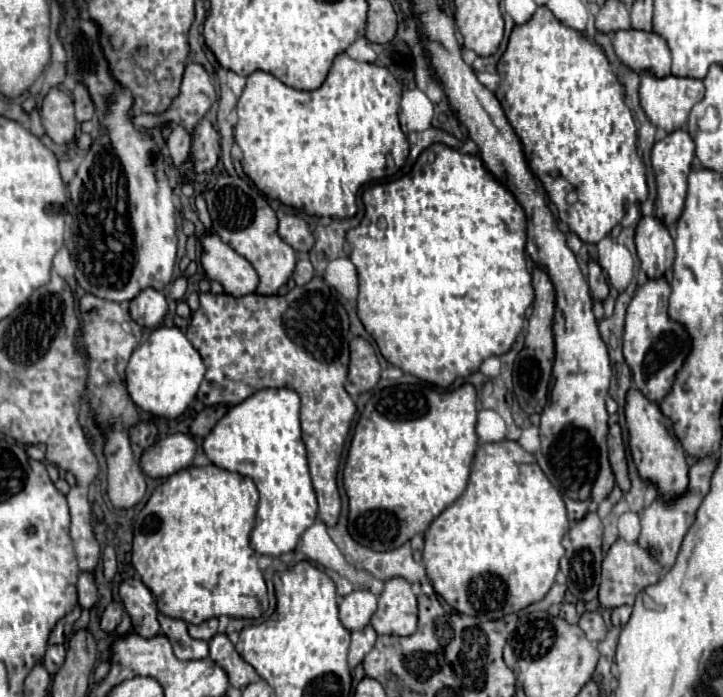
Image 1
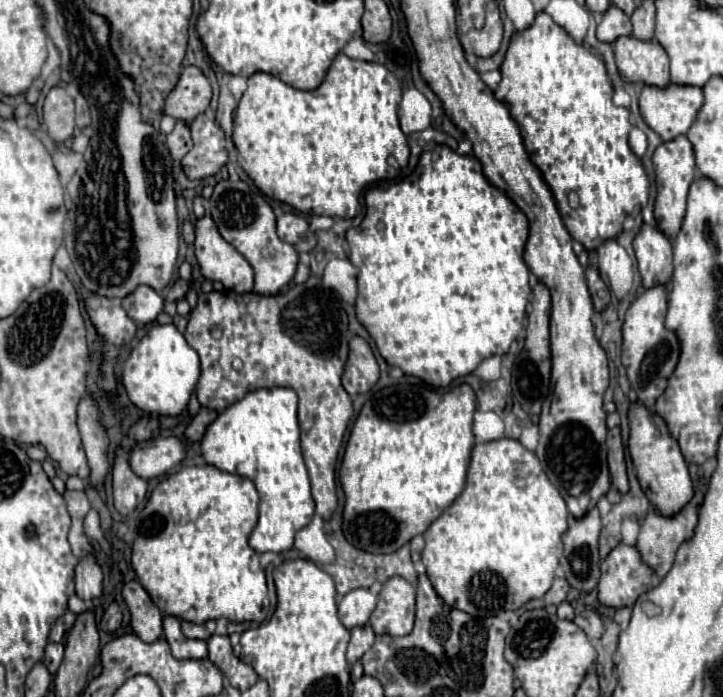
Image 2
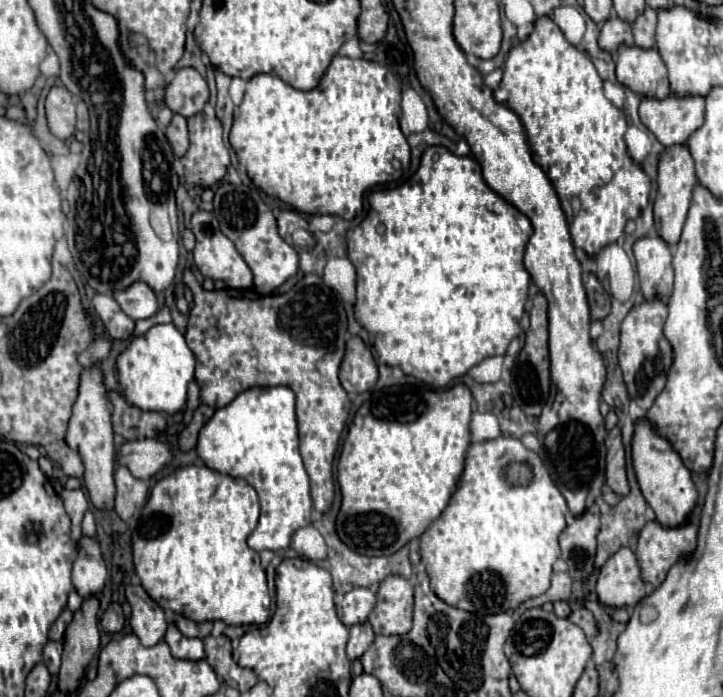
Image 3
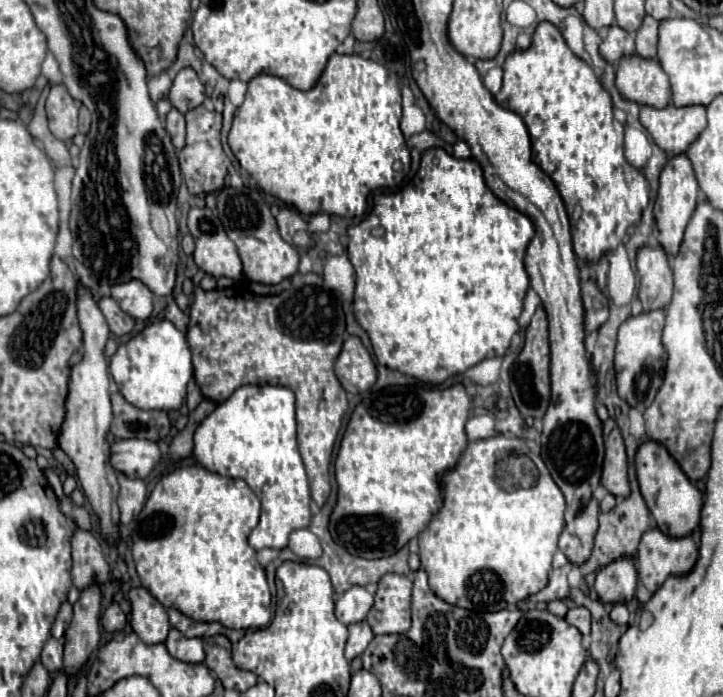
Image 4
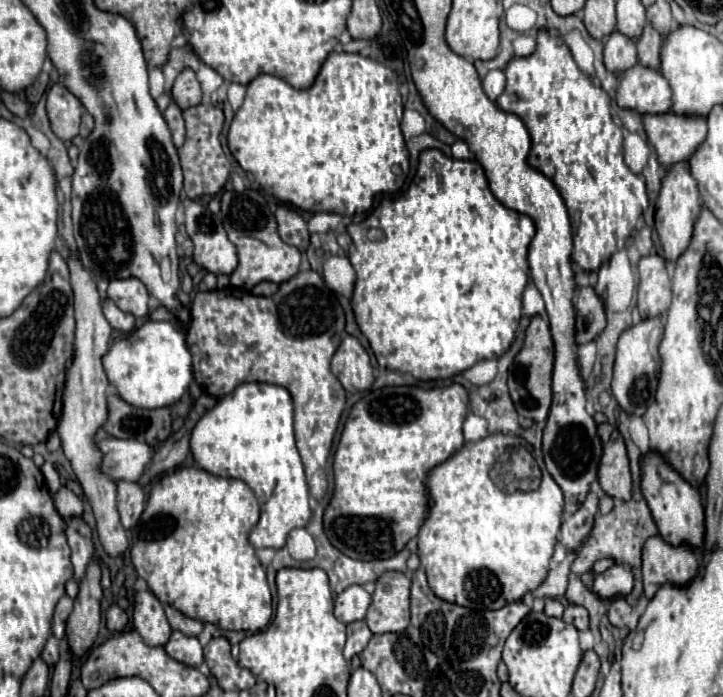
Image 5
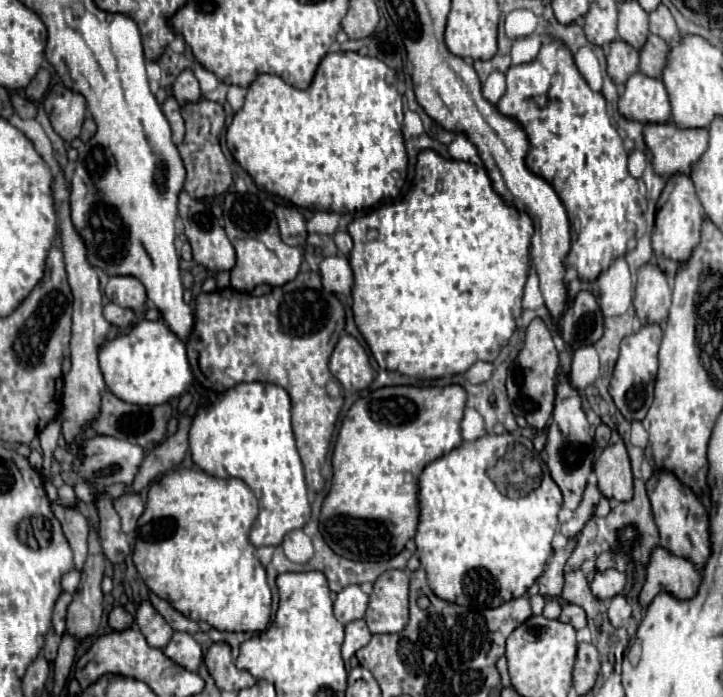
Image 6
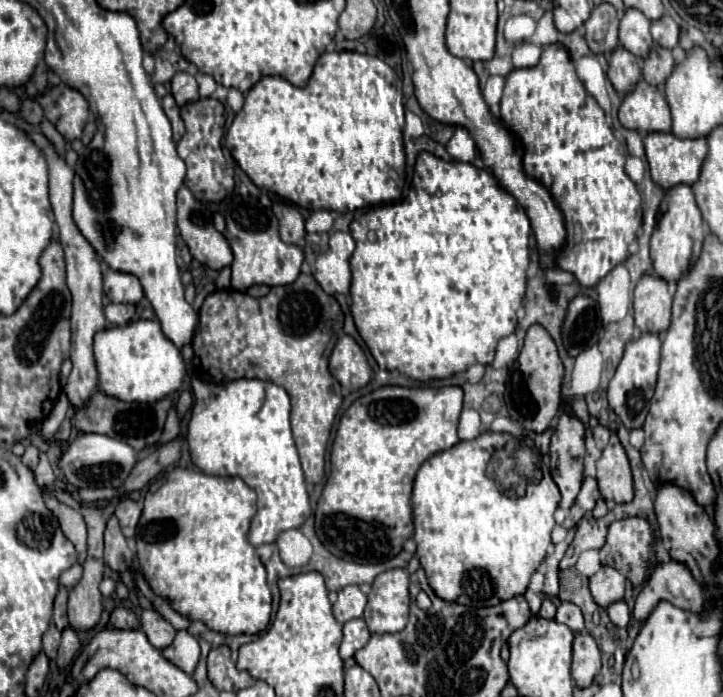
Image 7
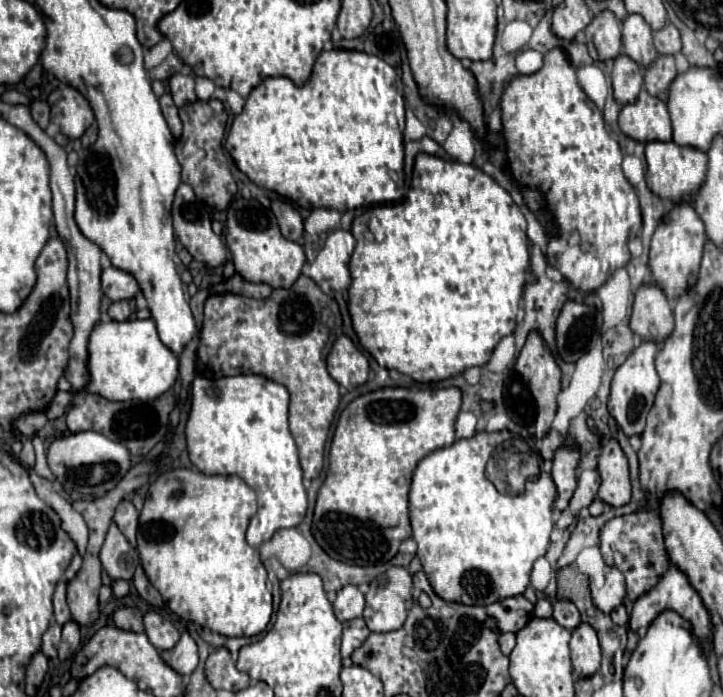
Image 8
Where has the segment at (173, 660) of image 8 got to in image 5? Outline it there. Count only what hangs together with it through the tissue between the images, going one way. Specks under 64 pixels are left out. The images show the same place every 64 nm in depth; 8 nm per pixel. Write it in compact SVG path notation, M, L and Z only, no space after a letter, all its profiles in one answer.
M172 632L170 640L166 642L164 646L166 654L186 666L192 666L192 668L198 668L202 666L202 646L198 642L198 638L194 636L186 636L182 632Z

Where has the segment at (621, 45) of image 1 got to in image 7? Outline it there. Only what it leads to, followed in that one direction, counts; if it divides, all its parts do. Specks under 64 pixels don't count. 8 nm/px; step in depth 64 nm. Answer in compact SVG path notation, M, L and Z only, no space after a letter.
M640 80L634 92L624 96L624 102L618 110L620 124L630 130L638 130L640 134L670 130L670 110L660 88L654 88Z

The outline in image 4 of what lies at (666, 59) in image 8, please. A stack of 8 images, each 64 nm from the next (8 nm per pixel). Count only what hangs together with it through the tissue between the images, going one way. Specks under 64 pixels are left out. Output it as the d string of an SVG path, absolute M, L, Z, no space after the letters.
M652 16L642 20L640 30L636 32L636 54L644 54L644 58L656 58L658 48L658 22Z

